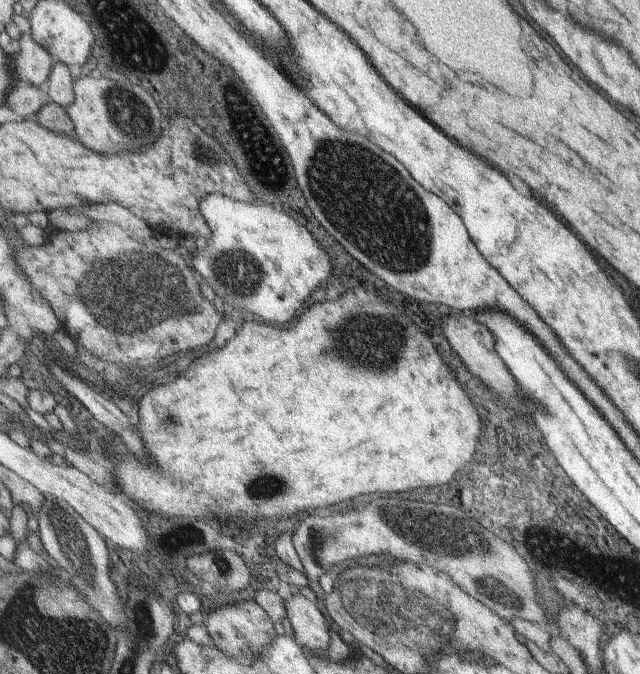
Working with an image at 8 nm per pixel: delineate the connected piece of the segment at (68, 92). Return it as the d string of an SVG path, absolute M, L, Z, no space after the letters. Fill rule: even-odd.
M58 62L46 86L50 98L63 107L70 108L77 99L77 81L78 72L67 64Z

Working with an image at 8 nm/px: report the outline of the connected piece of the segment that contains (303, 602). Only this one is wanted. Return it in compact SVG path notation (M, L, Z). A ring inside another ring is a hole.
M286 593L289 620L296 630L296 640L303 646L326 651L330 648L330 628L316 599L302 593Z

